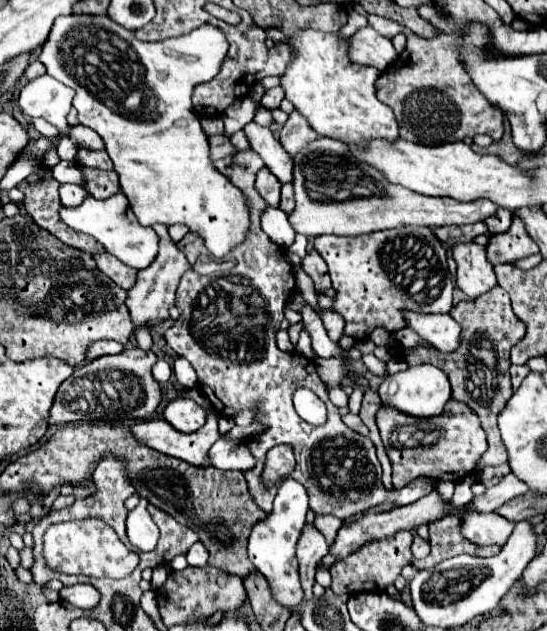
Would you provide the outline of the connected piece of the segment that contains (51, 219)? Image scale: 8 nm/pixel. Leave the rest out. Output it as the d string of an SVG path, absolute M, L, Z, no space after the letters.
M40 167L34 175L30 175L28 179L24 179L18 185L24 193L24 209L28 211L28 215L42 227L48 229L52 235L56 235L64 245L70 245L74 249L80 249L84 253L96 255L102 253L104 247L98 245L98 241L94 237L82 235L74 229L70 229L68 225L64 225L62 217L60 217L60 195L58 195L58 187L60 183L52 177L50 169Z

